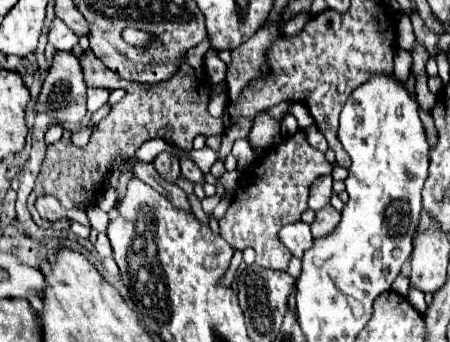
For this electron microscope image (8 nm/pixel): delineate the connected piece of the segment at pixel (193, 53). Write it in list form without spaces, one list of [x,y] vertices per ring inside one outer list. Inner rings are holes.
[[[209,38],[203,40],[201,46],[197,46],[195,50],[189,50],[185,54],[185,58],[173,78],[169,78],[165,82],[157,82],[153,86],[119,78],[91,50],[85,50],[85,56],[81,58],[81,66],[85,72],[87,86],[109,88],[109,90],[123,88],[123,90],[127,90],[127,94],[97,124],[97,128],[93,130],[91,140],[85,148],[79,148],[71,142],[71,132],[63,132],[63,138],[59,142],[47,146],[47,154],[41,164],[37,184],[27,200],[27,208],[37,226],[67,230],[71,224],[71,220],[61,220],[61,222],[43,220],[35,210],[35,200],[39,196],[45,196],[45,194],[55,196],[61,202],[61,206],[67,210],[71,210],[71,208],[85,210],[89,206],[89,198],[93,194],[101,194],[101,190],[103,190],[101,186],[107,186],[113,160],[117,156],[133,154],[143,142],[147,142],[151,138],[171,138],[179,148],[189,150],[191,142],[197,134],[203,134],[203,136],[223,134],[223,130],[225,130],[223,120],[211,118],[207,114],[207,104],[211,98],[211,82],[209,82],[209,78],[205,78],[205,70],[203,70],[203,56],[207,50],[209,50]],[[85,186],[93,186],[93,188],[85,190]]]

